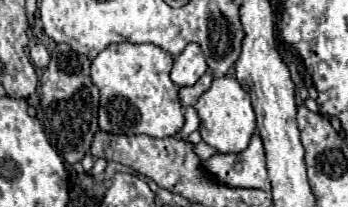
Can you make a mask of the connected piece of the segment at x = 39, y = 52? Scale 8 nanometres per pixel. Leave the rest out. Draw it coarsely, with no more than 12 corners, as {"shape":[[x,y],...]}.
{"shape":[[44,45],[30,47],[30,59],[36,67],[48,65],[48,51]]}

